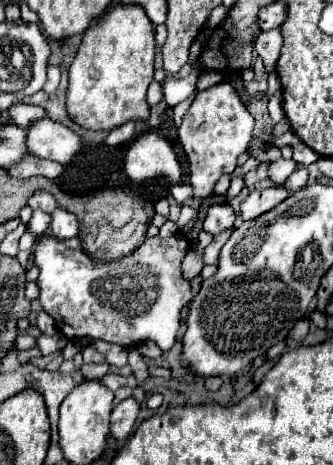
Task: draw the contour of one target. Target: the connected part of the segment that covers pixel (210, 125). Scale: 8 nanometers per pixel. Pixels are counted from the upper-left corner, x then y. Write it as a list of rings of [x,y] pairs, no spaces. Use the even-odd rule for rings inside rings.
[[[229,82],[215,84],[195,94],[195,100],[179,128],[179,142],[189,158],[189,184],[193,186],[193,196],[209,196],[215,182],[223,174],[231,174],[235,170],[239,154],[247,150],[253,138],[253,126],[253,116]]]

